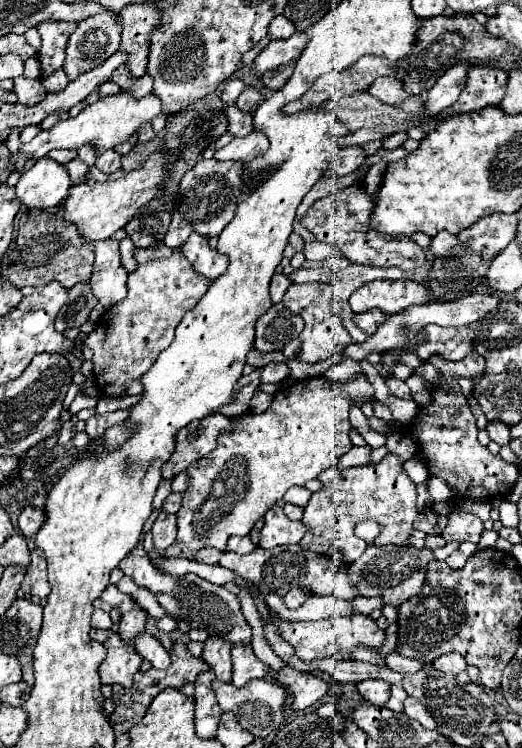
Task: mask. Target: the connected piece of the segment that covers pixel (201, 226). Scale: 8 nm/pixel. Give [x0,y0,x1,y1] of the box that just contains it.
[165,159,243,247]

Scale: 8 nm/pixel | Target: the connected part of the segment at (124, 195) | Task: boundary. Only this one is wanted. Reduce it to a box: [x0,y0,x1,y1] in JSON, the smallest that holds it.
[63,151,167,241]

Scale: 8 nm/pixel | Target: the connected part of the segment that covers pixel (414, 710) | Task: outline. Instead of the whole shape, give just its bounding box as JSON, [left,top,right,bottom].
[403,697,437,729]

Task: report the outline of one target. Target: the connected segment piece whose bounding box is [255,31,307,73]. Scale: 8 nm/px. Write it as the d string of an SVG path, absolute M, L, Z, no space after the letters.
M295 31L289 39L271 41L265 47L265 51L255 59L255 69L263 73L263 71L275 69L279 65L285 65L289 61L295 61L301 55L305 45L307 45L305 31Z

